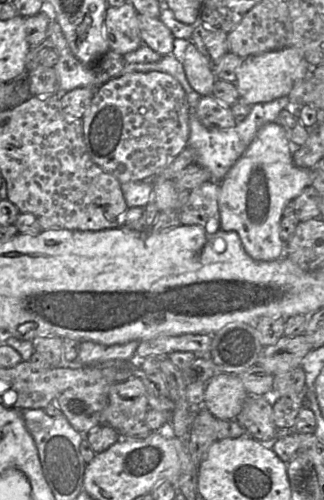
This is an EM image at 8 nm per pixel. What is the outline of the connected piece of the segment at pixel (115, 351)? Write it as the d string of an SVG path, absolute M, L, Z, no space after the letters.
M91 341L80 343L76 360L82 366L101 364L110 360L131 360L140 341L129 341L124 344L103 345Z

